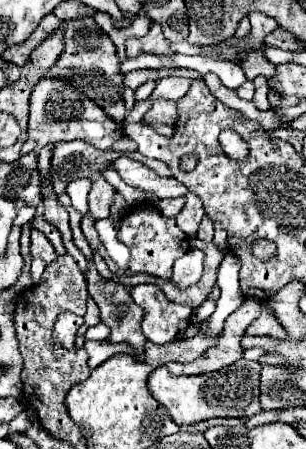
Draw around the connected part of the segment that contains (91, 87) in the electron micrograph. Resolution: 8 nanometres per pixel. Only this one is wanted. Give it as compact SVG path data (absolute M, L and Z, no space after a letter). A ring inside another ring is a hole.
M81 16L69 20L65 26L65 50L59 60L45 72L45 78L71 80L77 88L85 92L93 102L97 102L113 120L123 122L123 78L119 74L119 58L109 36L95 24L91 16Z

